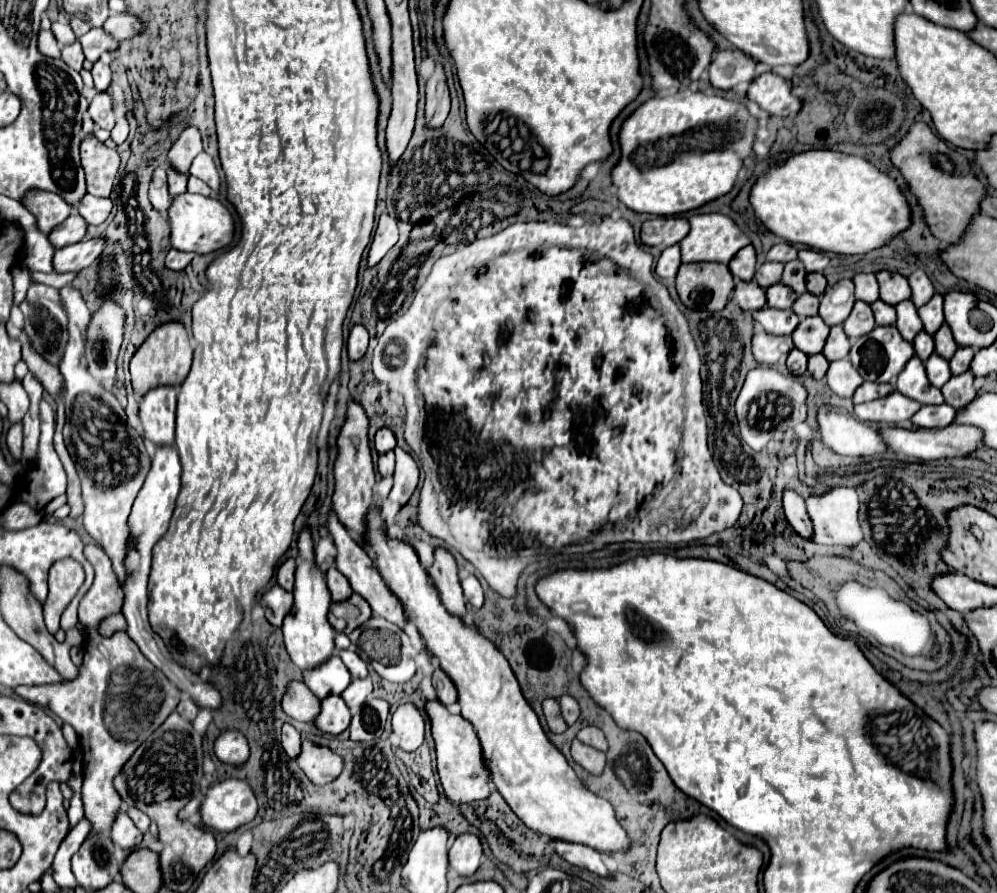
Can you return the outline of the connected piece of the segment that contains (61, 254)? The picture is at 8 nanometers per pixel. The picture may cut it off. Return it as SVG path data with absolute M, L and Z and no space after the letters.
M90 239L90 241L80 241L76 245L68 245L62 249L56 249L52 257L52 265L56 273L78 273L84 267L88 267L104 247L104 239Z

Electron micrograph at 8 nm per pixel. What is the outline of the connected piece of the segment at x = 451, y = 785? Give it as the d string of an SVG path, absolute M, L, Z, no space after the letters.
M428 701L426 711L432 721L432 737L436 741L436 755L438 755L438 775L442 781L442 787L446 791L446 797L452 803L472 803L480 799L488 799L490 789L490 775L484 767L484 759L480 755L480 739L466 719L462 715L452 715L442 703Z

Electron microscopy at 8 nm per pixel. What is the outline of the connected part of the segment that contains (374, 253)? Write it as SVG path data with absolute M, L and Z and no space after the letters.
M382 213L378 219L374 241L368 251L368 267L374 267L376 263L380 263L380 259L396 245L396 241L398 241L396 219L390 217L388 213Z

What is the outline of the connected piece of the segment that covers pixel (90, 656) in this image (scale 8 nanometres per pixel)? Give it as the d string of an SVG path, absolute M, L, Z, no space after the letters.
M86 545L84 555L92 563L96 577L78 607L80 623L86 627L86 639L82 643L84 661L78 667L78 677L70 683L40 687L24 685L16 687L14 691L30 703L52 709L78 733L84 763L82 801L86 819L90 819L92 823L92 835L110 831L112 821L122 805L120 795L116 795L116 789L112 787L112 779L120 773L120 767L124 767L124 763L134 755L136 747L140 747L176 709L180 701L180 689L148 659L144 659L126 631L116 631L110 637L100 635L100 621L122 611L124 593L120 591L120 583L116 583L112 561L100 545Z

